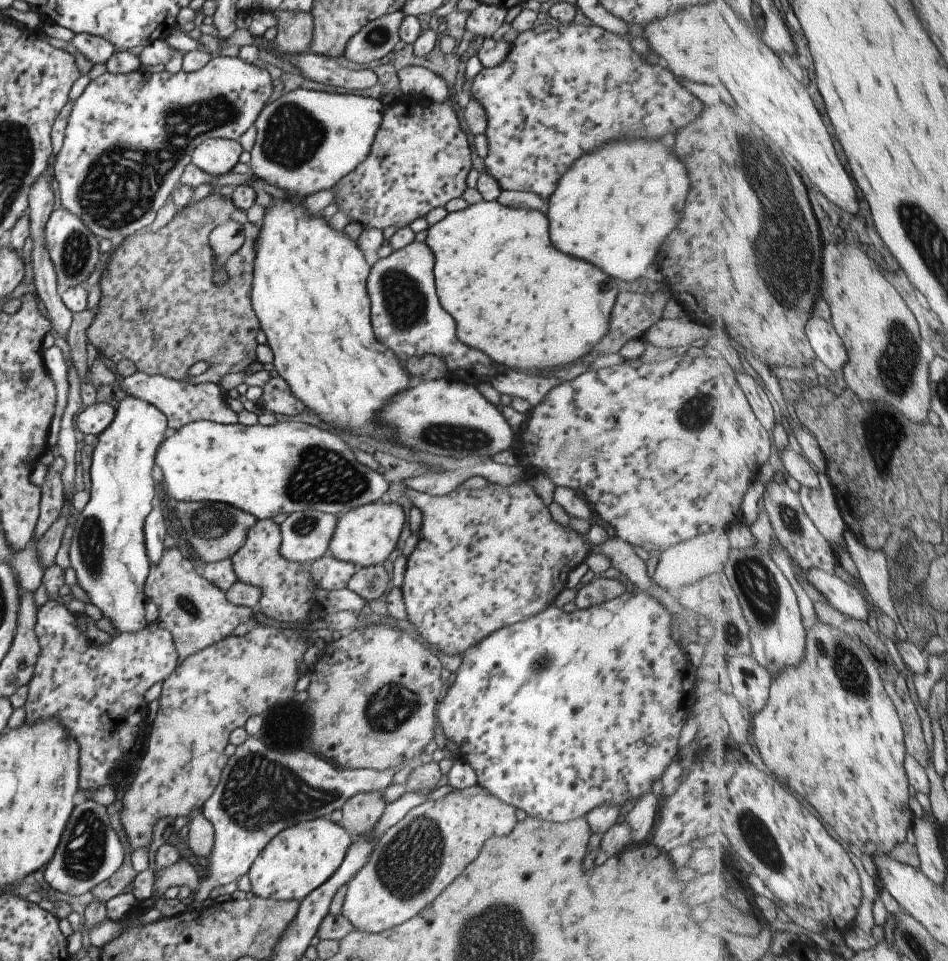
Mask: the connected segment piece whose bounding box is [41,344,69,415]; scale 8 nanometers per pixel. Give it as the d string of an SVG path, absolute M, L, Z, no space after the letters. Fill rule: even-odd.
M53 344L53 346L47 348L47 350L41 350L43 356L42 364L44 365L54 387L54 410L56 415L60 415L64 412L69 389L67 366L65 366L63 352L60 351L61 348L59 348L57 344Z

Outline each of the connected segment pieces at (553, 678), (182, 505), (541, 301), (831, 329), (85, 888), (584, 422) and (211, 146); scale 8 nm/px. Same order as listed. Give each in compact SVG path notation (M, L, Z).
M638 590L635 594L630 594L624 591L620 596L607 600L605 603L601 603L595 607L589 607L587 609L575 609L569 614L563 612L563 610L550 605L546 610L538 613L536 616L530 617L528 620L501 628L492 634L489 634L486 638L483 638L475 647L469 648L465 653L462 653L461 662L457 673L455 674L455 681L451 684L451 688L444 688L442 697L439 700L438 708L436 711L436 717L439 719L443 732L445 734L448 746L456 752L458 758L469 764L477 777L476 785L482 787L486 792L489 792L492 796L495 796L498 800L513 806L514 809L521 809L525 812L525 815L534 817L535 819L550 821L553 823L561 823L569 820L574 820L583 817L587 812L591 811L594 807L601 804L613 804L621 806L629 798L636 799L639 795L649 790L652 782L656 778L664 778L663 769L666 764L671 760L675 754L681 752L682 747L680 745L680 730L684 726L686 720L690 716L693 710L708 709L709 707L709 691L710 691L710 679L711 671L709 660L704 654L695 654L694 652L679 646L673 638L671 638L671 627L674 621L671 614L659 603L644 592Z
M175 501L175 518L181 522L186 542L205 565L230 559L245 543L246 533L257 523L252 515L234 509L226 503Z
M496 200L449 212L425 230L424 244L434 257L432 274L440 306L455 320L457 339L485 352L501 369L543 368L567 364L592 352L604 336L617 297L615 280L583 260L557 252L549 242L545 213L510 208Z
M813 317L808 322L806 334L820 361L832 371L843 371L849 362L849 352L834 324Z
M85 800L75 804L69 824L65 824L61 832L54 856L45 866L43 879L50 888L64 895L82 895L109 878L123 864L124 857L123 844L119 842L114 828L111 828L106 807Z
M700 350L695 357L689 359L686 357L681 357L676 360L674 358L670 358L664 361L651 362L651 364L631 362L631 364L617 364L615 366L609 366L608 368L585 371L582 374L579 374L576 378L573 378L573 380L565 380L558 386L555 386L536 408L530 410L529 414L526 416L526 421L527 427L524 432L518 432L519 438L517 438L516 446L513 447L511 442L510 448L519 457L520 461L518 464L523 468L525 477L529 478L531 476L535 476L538 472L541 472L546 475L545 478L550 478L555 487L568 487L569 489L574 489L578 494L581 494L585 500L587 500L589 506L591 506L592 510L597 512L601 519L607 522L609 526L613 527L617 538L631 546L641 546L647 551L647 553L651 552L651 550L664 551L674 544L712 531L728 531L731 524L745 521L745 518L741 517L741 500L743 500L743 494L749 490L749 484L751 484L751 476L753 476L753 472L755 472L761 464L768 462L767 460L769 460L769 456L771 456L771 450L773 450L774 444L773 440L771 440L771 436L769 436L769 431L763 427L763 424L755 414L755 410L753 410L753 406L751 406L751 402L749 402L749 399L745 396L745 391L739 384L737 373L731 364L729 364L729 361L723 357L715 358L708 356L702 350Z
M208 139L191 152L190 162L211 176L228 171L238 162L242 149L235 139Z

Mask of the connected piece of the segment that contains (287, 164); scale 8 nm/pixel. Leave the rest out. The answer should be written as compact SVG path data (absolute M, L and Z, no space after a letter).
M297 88L273 100L259 112L253 122L257 137L251 148L251 159L247 165L251 174L258 180L289 190L289 195L285 199L303 203L306 194L334 186L366 160L382 122L383 112L384 105L379 99Z

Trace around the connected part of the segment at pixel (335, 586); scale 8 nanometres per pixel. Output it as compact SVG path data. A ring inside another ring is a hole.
M329 550L321 557L313 560L308 570L315 585L323 591L339 591L345 589L357 566L333 558Z

